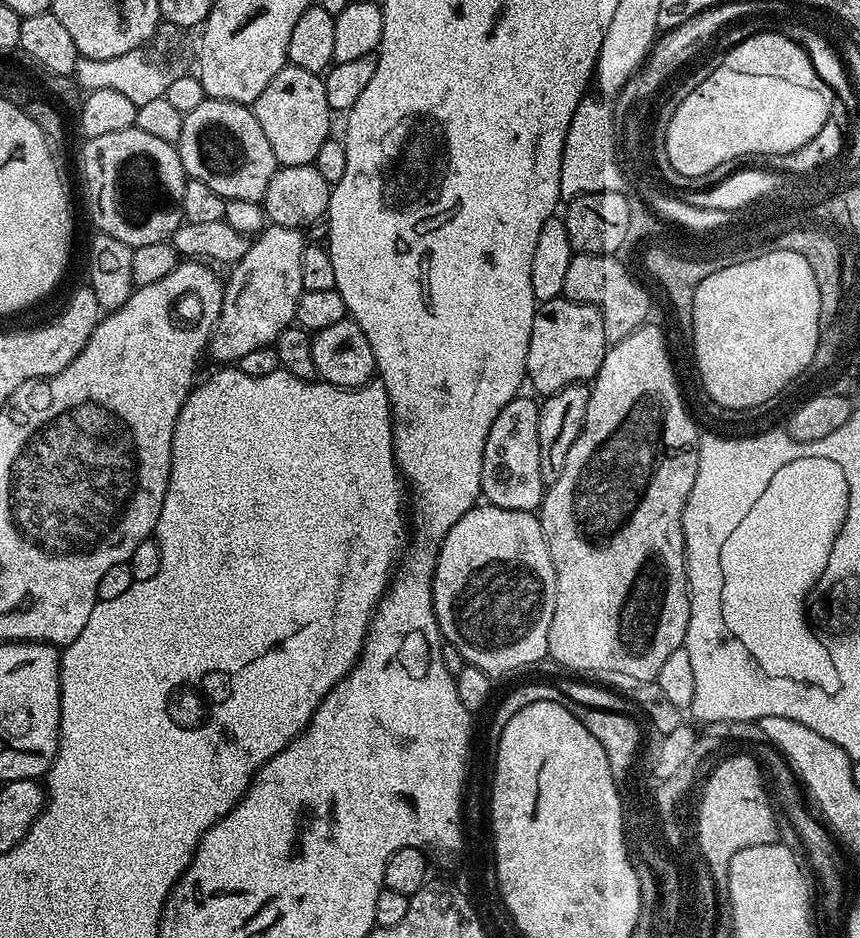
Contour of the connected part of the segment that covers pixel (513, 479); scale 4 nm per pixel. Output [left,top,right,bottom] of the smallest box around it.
[481,395,546,512]

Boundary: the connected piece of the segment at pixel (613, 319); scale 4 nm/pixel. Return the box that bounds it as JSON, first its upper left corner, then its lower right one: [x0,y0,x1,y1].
[563,252,645,345]

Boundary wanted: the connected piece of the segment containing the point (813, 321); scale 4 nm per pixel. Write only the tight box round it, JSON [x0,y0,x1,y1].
[695,250,819,407]

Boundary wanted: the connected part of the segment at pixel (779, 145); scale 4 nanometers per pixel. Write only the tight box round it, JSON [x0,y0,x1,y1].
[666,66,830,178]

